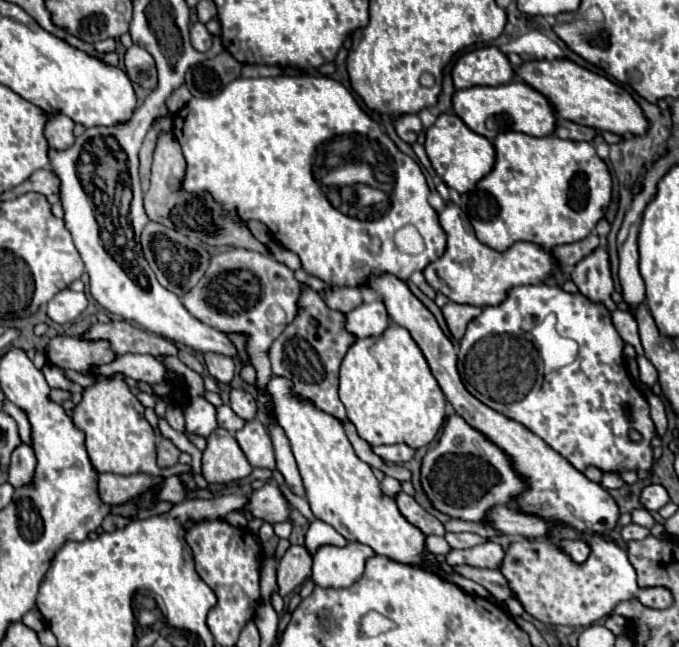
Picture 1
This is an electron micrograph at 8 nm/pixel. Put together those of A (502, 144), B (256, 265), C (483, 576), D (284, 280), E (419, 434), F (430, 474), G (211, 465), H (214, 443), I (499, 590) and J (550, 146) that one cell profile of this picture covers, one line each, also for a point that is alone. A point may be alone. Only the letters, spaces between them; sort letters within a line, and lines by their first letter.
A J
B D
C I
E
F
G H

